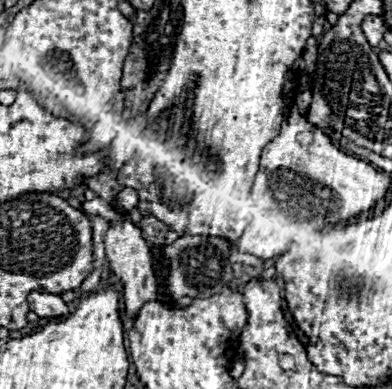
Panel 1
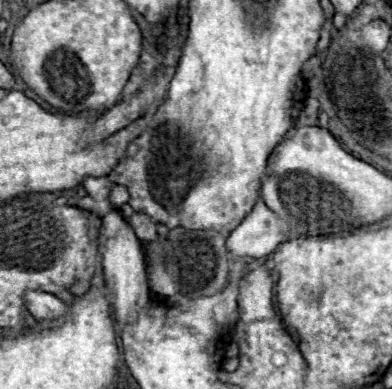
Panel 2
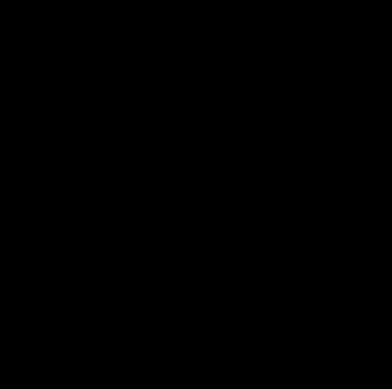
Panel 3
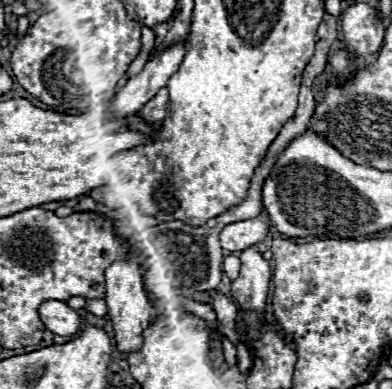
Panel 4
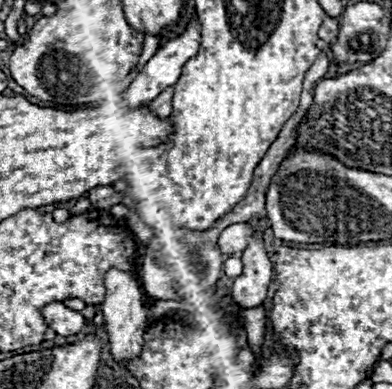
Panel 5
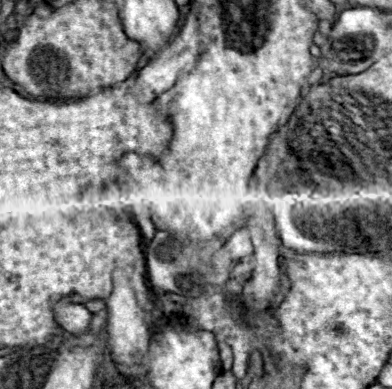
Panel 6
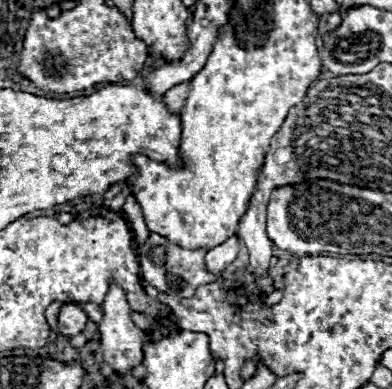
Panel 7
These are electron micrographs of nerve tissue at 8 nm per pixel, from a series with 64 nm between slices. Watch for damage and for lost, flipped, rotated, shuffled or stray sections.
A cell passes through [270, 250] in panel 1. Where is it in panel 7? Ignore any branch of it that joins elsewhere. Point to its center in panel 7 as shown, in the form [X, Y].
[218, 258]

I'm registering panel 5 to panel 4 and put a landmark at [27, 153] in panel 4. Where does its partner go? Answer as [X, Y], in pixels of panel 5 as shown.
[25, 152]

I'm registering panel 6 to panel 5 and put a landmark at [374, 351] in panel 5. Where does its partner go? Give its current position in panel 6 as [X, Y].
[383, 356]

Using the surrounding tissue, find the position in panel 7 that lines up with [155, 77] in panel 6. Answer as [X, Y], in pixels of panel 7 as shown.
[162, 76]

